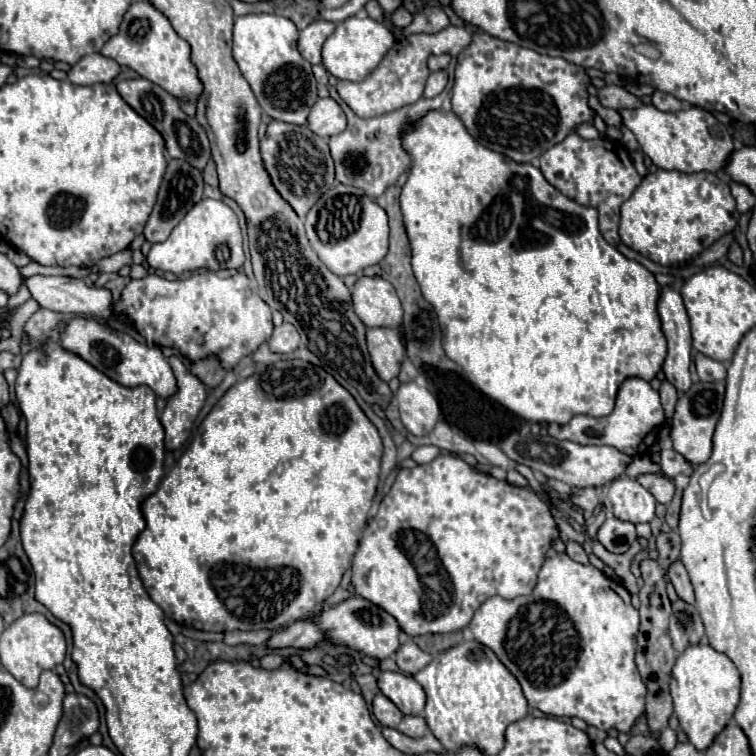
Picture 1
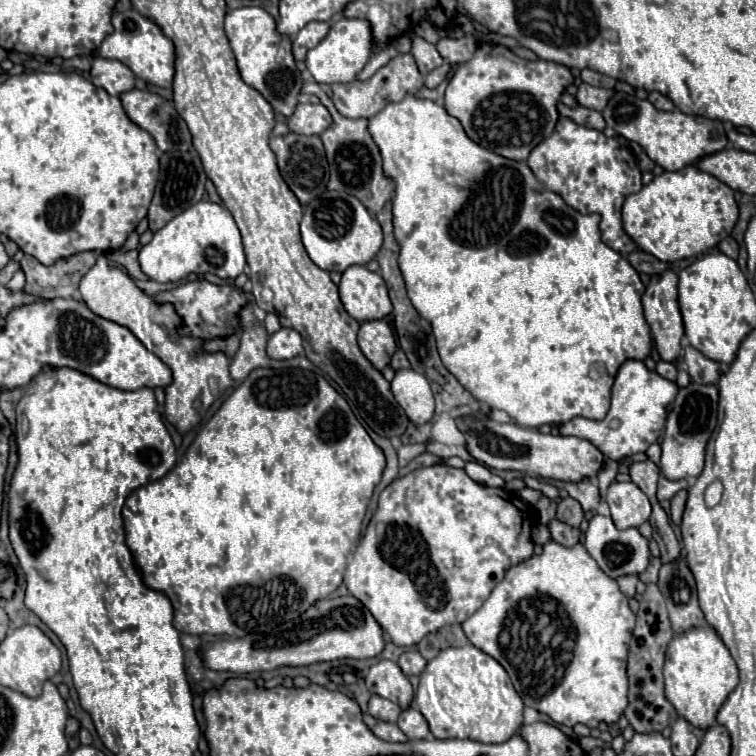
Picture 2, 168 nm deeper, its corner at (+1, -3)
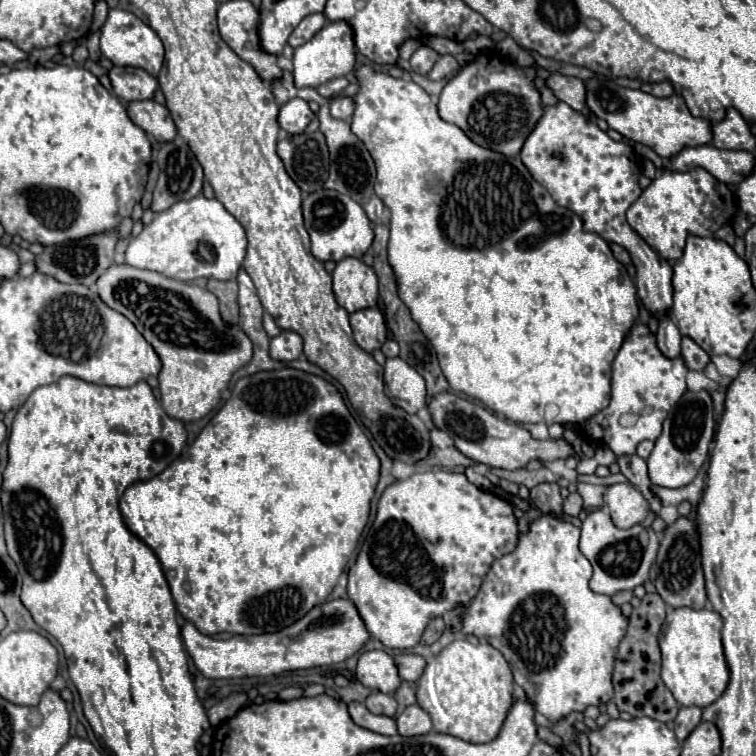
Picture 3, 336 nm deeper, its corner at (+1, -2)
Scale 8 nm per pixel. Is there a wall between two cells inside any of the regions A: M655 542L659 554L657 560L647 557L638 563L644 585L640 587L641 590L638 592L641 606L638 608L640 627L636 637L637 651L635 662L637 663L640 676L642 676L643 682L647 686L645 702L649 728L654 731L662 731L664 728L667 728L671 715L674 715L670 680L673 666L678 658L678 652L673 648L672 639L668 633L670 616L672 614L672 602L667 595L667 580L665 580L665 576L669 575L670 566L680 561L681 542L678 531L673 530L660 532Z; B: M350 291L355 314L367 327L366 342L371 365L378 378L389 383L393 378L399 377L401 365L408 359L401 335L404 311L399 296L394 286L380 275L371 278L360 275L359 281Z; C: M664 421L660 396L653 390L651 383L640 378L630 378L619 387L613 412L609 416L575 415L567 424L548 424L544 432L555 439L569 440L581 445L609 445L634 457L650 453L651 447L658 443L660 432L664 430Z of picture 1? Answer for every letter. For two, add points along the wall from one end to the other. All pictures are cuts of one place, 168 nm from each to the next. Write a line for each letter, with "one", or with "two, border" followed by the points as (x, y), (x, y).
A: one
B: two, border (367, 329), (371, 327), (392, 327), (400, 330)
C: one

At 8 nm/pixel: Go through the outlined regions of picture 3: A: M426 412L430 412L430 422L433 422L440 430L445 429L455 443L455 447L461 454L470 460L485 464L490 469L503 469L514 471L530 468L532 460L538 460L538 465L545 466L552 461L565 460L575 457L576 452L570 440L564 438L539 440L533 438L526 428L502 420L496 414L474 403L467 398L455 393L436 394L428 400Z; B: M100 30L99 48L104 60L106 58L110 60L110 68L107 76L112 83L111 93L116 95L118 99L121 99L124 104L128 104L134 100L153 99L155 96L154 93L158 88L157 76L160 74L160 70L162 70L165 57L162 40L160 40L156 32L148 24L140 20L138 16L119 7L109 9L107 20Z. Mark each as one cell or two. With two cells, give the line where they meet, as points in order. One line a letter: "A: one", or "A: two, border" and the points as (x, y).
A: one
B: two, border (110, 66), (130, 65), (132, 67), (140, 67), (156, 78)

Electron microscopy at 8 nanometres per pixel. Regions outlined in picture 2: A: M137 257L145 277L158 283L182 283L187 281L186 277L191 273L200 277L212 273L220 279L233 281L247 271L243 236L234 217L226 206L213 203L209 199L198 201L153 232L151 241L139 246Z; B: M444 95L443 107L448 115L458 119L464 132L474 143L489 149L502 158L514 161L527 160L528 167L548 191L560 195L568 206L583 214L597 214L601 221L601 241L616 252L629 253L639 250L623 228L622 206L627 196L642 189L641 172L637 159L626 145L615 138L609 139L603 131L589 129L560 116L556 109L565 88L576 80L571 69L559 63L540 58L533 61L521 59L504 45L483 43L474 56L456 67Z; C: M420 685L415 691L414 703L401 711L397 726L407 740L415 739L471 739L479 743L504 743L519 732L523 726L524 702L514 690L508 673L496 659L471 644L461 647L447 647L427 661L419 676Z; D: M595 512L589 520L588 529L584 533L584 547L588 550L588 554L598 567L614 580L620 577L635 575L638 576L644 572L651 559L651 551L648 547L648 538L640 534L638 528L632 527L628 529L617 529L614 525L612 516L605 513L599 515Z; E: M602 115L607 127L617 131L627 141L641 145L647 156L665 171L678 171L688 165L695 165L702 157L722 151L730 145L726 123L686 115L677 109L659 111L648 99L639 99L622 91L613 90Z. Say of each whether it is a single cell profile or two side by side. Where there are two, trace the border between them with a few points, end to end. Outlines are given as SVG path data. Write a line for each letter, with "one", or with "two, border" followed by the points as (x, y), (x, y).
A: one
B: two, border (561, 116), (555, 123), (553, 130), (529, 153), (527, 159)
C: two, border (413, 703), (427, 722), (432, 736)
D: one
E: one

